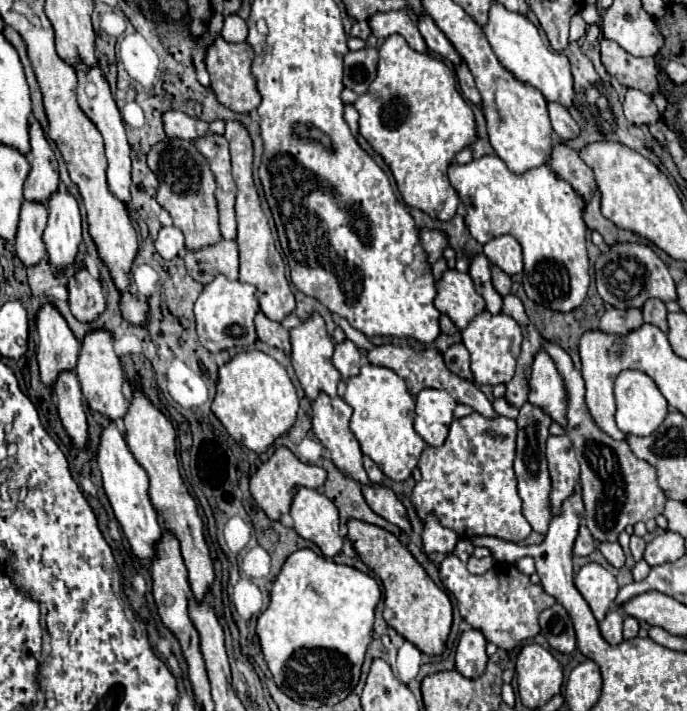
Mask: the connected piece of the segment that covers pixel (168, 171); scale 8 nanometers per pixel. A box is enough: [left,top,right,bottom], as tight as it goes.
[148,139,222,249]

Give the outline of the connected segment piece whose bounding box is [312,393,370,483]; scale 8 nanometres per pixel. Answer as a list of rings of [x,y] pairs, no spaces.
[[[320,393],[312,401],[312,431],[320,439],[320,443],[330,451],[330,457],[332,457],[334,465],[338,469],[342,469],[342,473],[346,473],[348,477],[354,477],[358,483],[370,483],[370,479],[366,477],[366,471],[362,469],[360,445],[358,445],[356,437],[352,435],[352,431],[348,427],[350,413],[352,413],[352,409],[350,409],[350,405],[346,405],[344,399],[328,397],[326,393]]]

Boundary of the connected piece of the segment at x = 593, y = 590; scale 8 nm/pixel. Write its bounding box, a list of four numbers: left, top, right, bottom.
[574,563,618,621]

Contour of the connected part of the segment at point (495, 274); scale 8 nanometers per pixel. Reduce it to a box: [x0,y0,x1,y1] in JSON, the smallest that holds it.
[492,267,512,297]

